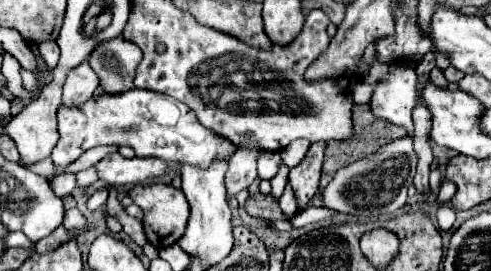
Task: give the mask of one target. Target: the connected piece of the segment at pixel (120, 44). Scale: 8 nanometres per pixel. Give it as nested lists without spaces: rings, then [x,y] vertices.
[[[121,34],[111,40],[103,40],[91,52],[89,66],[99,76],[99,88],[105,94],[121,94],[135,88],[133,80],[141,56],[143,52]]]

